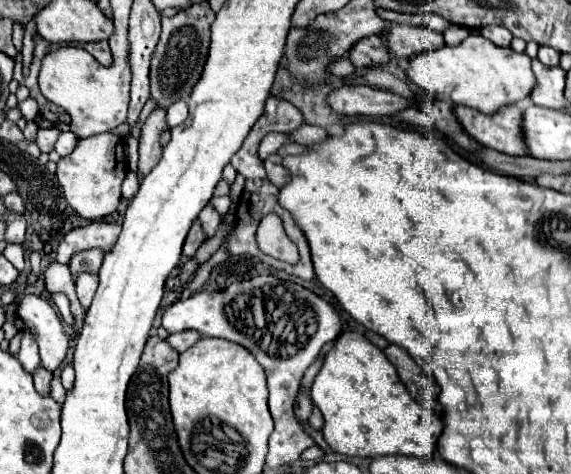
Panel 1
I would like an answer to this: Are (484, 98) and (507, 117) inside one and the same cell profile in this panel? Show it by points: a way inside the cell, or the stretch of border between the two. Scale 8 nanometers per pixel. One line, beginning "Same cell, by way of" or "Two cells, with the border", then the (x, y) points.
Two cells, with the border (455, 105), (467, 106), (468, 108), (479, 110), (482, 114), (492, 115), (497, 114), (506, 106), (522, 104)

